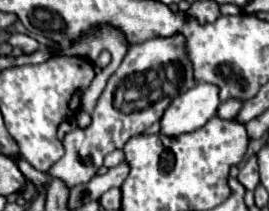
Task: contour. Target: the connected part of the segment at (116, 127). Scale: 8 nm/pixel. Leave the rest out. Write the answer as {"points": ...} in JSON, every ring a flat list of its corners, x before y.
{"points":[[180,35,170,39,156,37,140,45,132,45,116,73,108,79,108,85,92,113,92,123,64,135,64,157,60,157,60,161,48,169,48,175,64,181,68,189,86,185,92,177,96,177,104,157,110,151,124,145,130,137,144,133,162,117,164,109,180,93,180,89,184,93,194,85,196,81,192,79,192,65,184,57,184,39]]}

